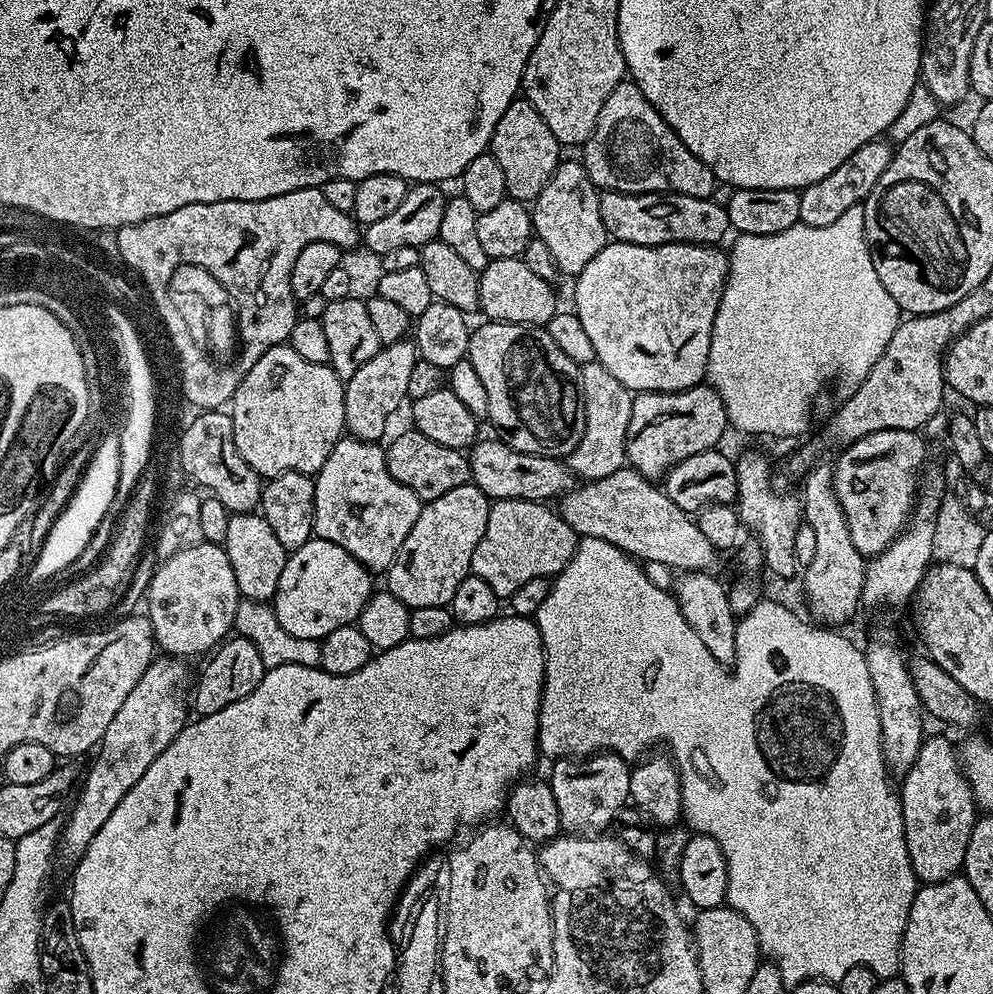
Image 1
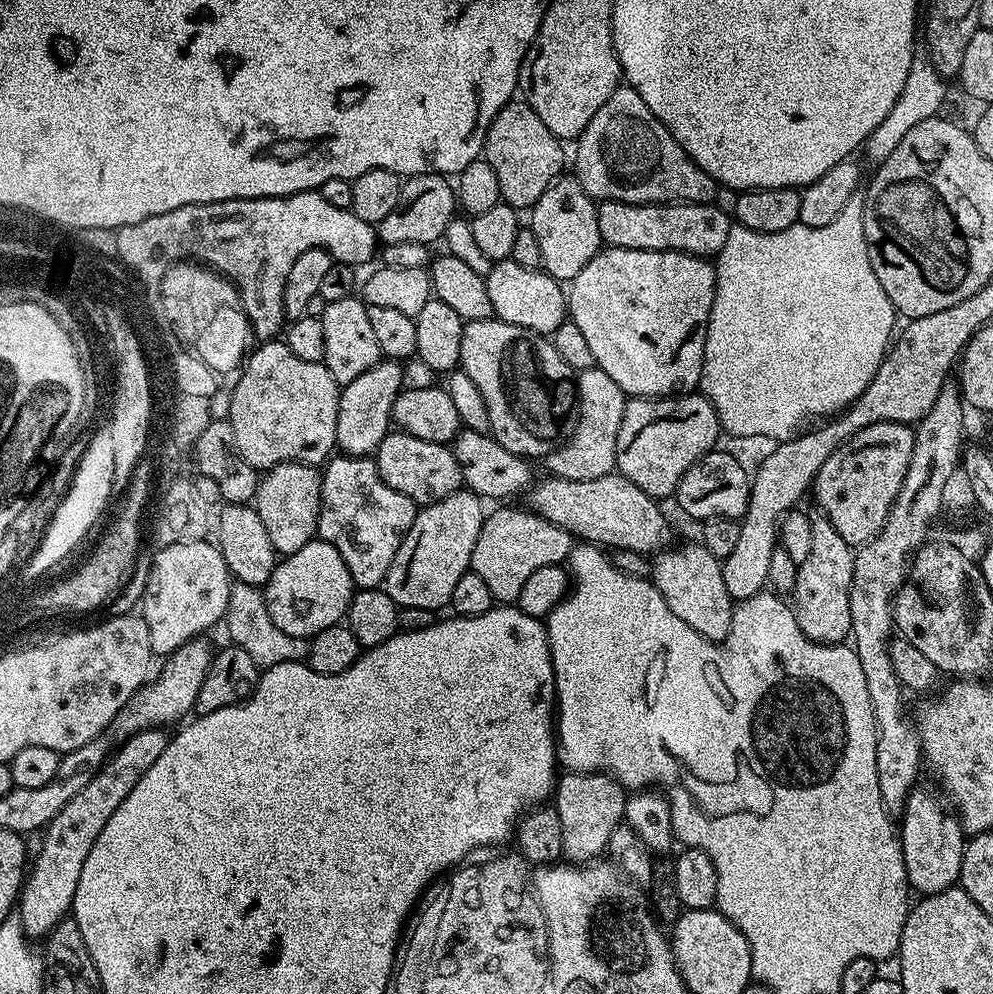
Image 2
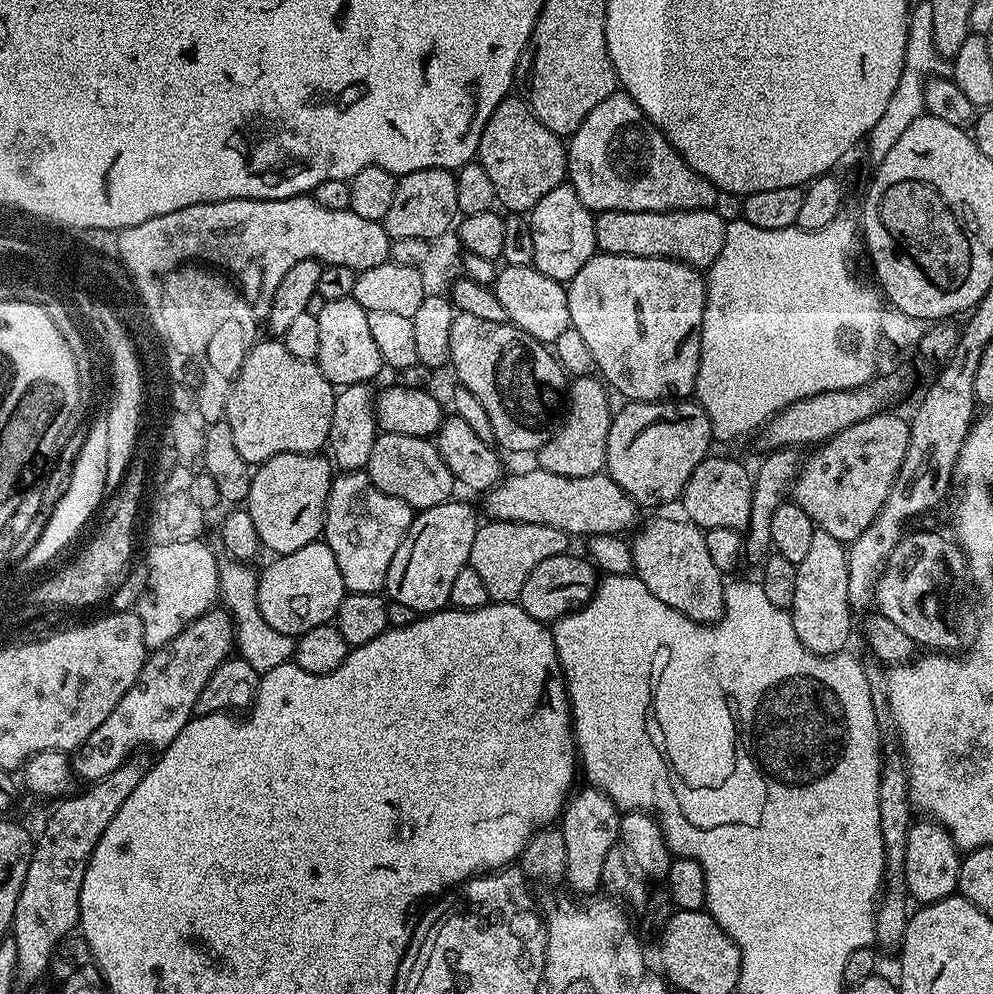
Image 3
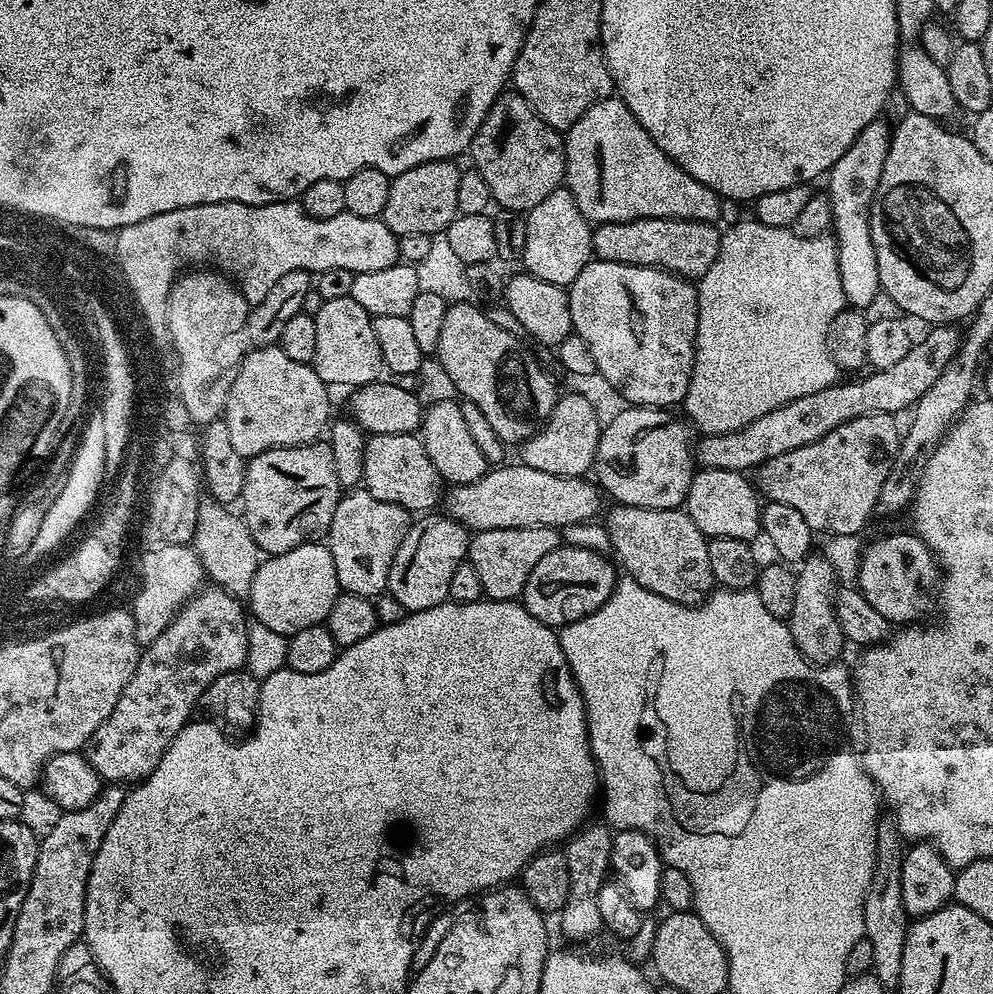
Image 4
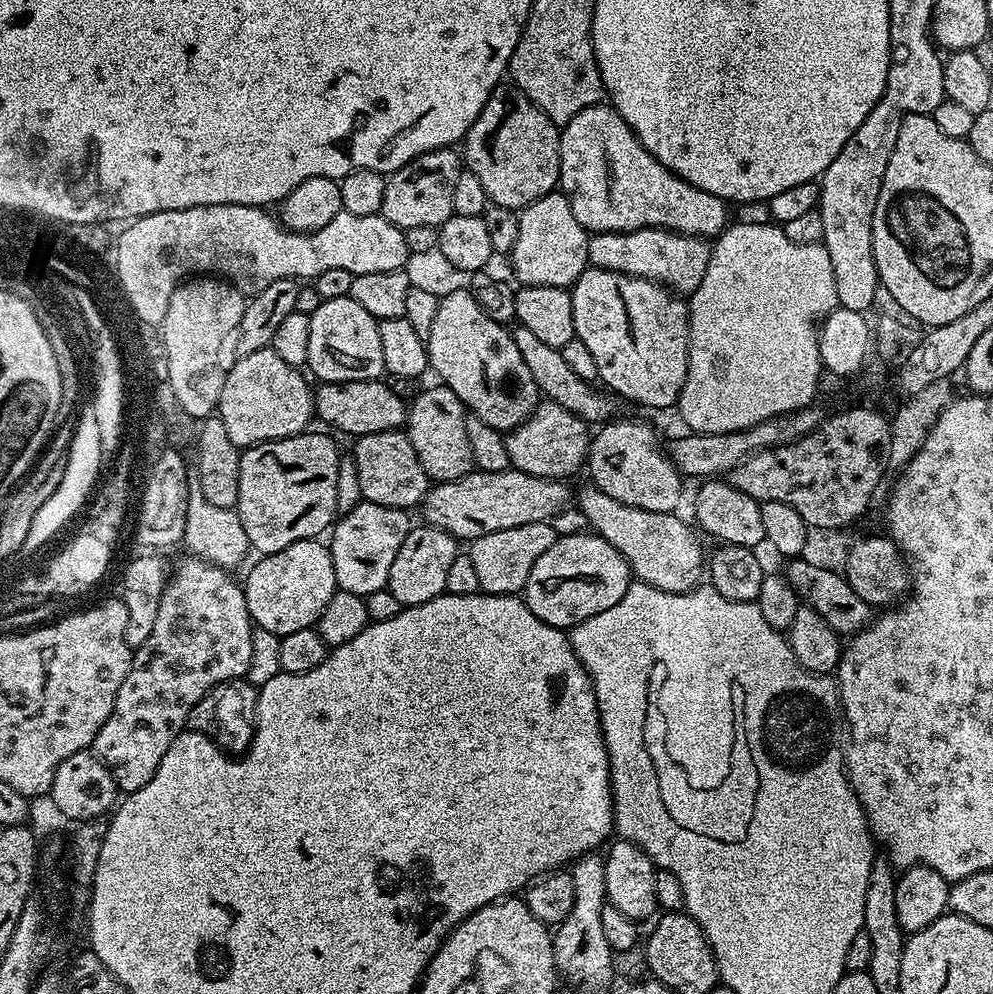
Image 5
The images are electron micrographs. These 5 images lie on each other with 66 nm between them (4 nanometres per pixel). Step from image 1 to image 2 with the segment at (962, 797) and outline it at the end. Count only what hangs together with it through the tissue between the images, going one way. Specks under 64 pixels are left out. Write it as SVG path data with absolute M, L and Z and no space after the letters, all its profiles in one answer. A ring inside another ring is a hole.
M923 786L917 787L908 795L903 817L898 824L908 886L920 896L938 894L953 887L959 881L962 870L966 843L964 825L960 823L959 815L955 811L948 812L949 805L941 800Z

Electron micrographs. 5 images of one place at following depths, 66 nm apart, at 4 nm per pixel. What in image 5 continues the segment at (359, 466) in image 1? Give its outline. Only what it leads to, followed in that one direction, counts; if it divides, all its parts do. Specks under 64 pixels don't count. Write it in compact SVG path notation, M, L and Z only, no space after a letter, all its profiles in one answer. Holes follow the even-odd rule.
M364 500L333 523L330 529L330 551L339 591L366 597L387 588L390 566L394 566L394 558L398 550L402 550L402 542L406 542L410 527L408 516L409 513L403 508L378 506Z

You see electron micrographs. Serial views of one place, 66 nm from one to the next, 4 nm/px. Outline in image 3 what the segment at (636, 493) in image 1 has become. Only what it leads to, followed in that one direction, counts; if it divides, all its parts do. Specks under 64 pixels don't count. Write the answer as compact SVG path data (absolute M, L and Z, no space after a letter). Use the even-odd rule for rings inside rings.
M532 466L529 472L520 472L517 476L505 475L499 484L488 489L483 500L485 517L488 520L554 526L554 530L562 530L569 538L576 536L589 538L594 535L620 536L626 533L624 531L627 528L637 527L636 501L631 500L622 490L622 486L618 486L606 474L586 478L566 478L562 474L550 474L538 466Z

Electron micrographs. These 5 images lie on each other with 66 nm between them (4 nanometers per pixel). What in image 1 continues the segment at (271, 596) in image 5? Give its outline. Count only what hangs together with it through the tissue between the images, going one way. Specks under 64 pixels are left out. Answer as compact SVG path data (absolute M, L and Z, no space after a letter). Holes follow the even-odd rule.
M313 538L287 557L271 605L278 622L282 622L282 630L290 630L294 638L321 641L326 634L338 630L338 626L359 621L362 606L366 606L374 591L372 580L373 573L346 554L342 546Z

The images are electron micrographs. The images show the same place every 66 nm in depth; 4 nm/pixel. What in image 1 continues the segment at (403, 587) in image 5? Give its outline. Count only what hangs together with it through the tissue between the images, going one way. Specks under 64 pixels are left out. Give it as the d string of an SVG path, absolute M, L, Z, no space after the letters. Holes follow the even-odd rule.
M471 482L458 486L442 494L442 498L427 501L418 514L418 522L410 526L410 534L406 534L406 542L402 542L402 550L394 558L386 573L387 591L394 594L394 598L401 600L410 610L422 606L448 606L454 598L454 590L458 590L462 578L470 575L472 559L478 542L482 542L482 534L486 534L486 518L490 501L488 495L479 486Z

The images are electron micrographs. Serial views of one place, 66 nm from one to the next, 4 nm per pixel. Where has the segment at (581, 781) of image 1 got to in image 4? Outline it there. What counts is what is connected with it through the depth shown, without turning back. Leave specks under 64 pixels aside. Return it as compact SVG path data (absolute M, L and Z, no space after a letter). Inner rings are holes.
M585 823L563 849L566 866L570 870L570 894L558 913L558 919L560 932L568 940L592 940L604 928L602 914L598 914L598 890L602 890L610 876L614 832L607 823L592 823Z

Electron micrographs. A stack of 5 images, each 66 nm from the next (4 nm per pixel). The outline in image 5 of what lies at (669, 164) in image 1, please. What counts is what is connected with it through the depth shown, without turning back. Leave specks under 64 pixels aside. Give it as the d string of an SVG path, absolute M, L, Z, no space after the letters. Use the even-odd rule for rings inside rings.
M601 102L574 114L570 122L560 128L560 182L559 191L570 202L574 218L589 233L633 232L643 228L665 228L667 232L681 232L684 236L715 238L724 231L730 220L730 208L714 194L690 186L678 174L666 170L630 130L630 126L616 109Z

